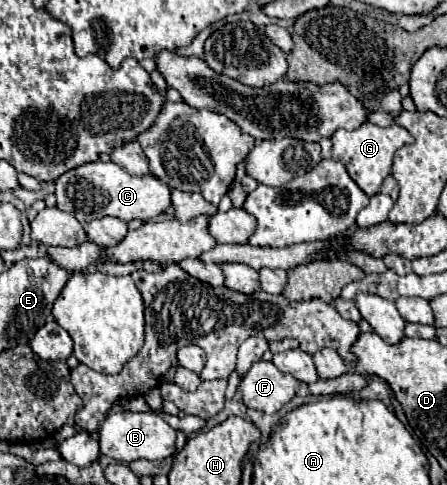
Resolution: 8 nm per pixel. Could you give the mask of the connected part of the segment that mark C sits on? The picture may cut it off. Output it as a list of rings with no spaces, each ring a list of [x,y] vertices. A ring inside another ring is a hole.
[[[100,160],[68,170],[56,180],[58,208],[74,214],[82,224],[104,216],[114,216],[124,222],[152,220],[170,206],[170,194],[170,186],[158,180],[156,176],[132,176],[118,164]]]

